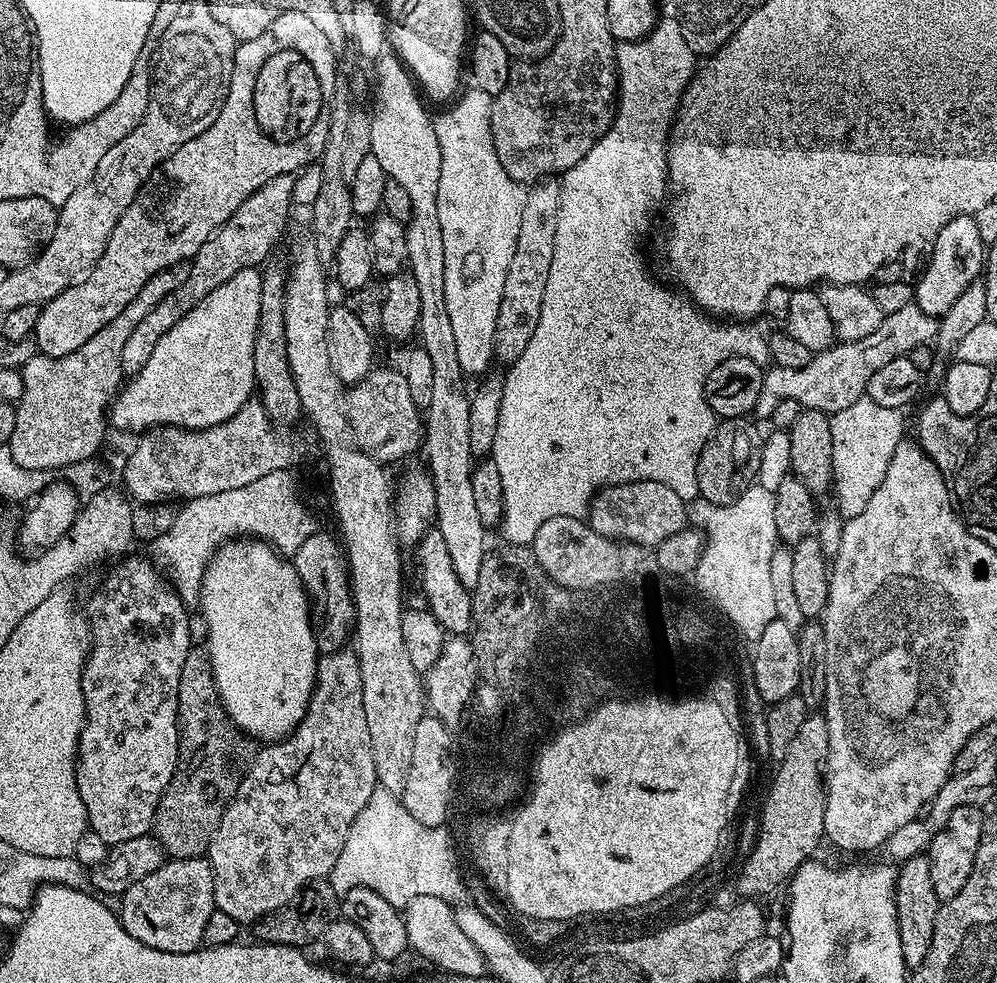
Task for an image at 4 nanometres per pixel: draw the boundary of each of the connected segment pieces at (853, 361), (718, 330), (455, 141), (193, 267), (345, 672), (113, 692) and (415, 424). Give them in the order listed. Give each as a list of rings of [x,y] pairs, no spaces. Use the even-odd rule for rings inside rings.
[[[913,302],[902,310],[885,315],[882,326],[878,326],[874,334],[857,340],[837,342],[825,352],[815,353],[812,360],[798,370],[769,367],[764,373],[762,394],[758,394],[755,415],[770,418],[774,414],[774,406],[786,398],[794,398],[801,409],[813,412],[831,414],[846,410],[846,406],[854,406],[854,402],[858,402],[867,393],[870,378],[874,378],[878,369],[886,366],[886,362],[894,362],[894,358],[908,355],[914,346],[932,344],[939,328],[939,319],[926,314],[926,310]]]
[[[661,15],[657,19],[655,27],[652,28],[652,33],[645,36],[643,40],[625,40],[616,45],[616,79],[618,81],[618,99],[616,102],[616,117],[613,118],[612,124],[606,130],[606,134],[602,138],[598,138],[598,142],[590,150],[590,154],[586,154],[586,158],[582,158],[582,162],[578,162],[569,172],[563,173],[560,183],[560,209],[558,210],[558,224],[554,237],[554,254],[553,262],[551,263],[549,278],[546,281],[545,294],[542,297],[541,313],[539,315],[538,324],[534,329],[534,334],[530,337],[530,342],[526,345],[526,350],[518,356],[517,360],[509,363],[506,370],[508,373],[503,373],[501,409],[498,410],[498,426],[494,435],[494,444],[490,459],[494,462],[494,466],[498,466],[498,475],[502,478],[502,494],[504,495],[504,519],[500,521],[499,531],[504,531],[504,536],[509,545],[512,546],[528,546],[531,545],[534,534],[538,534],[538,526],[542,526],[542,522],[546,522],[546,518],[558,518],[559,516],[575,516],[584,518],[589,515],[589,507],[593,503],[594,497],[601,490],[608,488],[609,485],[628,483],[628,476],[632,476],[632,460],[672,460],[672,456],[697,456],[696,454],[696,436],[707,436],[711,438],[712,432],[716,429],[717,421],[714,419],[713,413],[710,411],[706,398],[704,397],[704,387],[706,386],[706,378],[715,368],[722,362],[726,362],[733,356],[734,358],[750,358],[755,364],[761,366],[767,365],[772,359],[770,354],[770,346],[768,345],[768,336],[765,333],[760,333],[758,329],[752,328],[751,323],[744,322],[725,322],[720,318],[713,318],[705,314],[701,309],[697,308],[687,295],[681,294],[675,287],[667,288],[664,284],[656,284],[654,277],[648,273],[648,268],[644,265],[644,252],[639,248],[640,239],[648,232],[648,227],[652,224],[652,215],[656,211],[661,211],[662,205],[666,200],[666,193],[669,191],[668,183],[668,137],[672,130],[672,121],[676,119],[680,111],[680,99],[684,96],[684,90],[688,83],[692,81],[694,69],[697,67],[698,60],[694,53],[690,50],[690,46],[686,46],[686,37],[682,35],[682,26],[679,19],[675,15]]]
[[[473,87],[467,91],[455,97],[454,103],[448,106],[453,108],[446,109],[432,121],[434,134],[438,134],[438,150],[442,150],[442,178],[438,178],[438,226],[442,226],[442,246],[446,246],[446,314],[450,314],[450,327],[454,329],[454,342],[458,346],[458,366],[464,372],[467,368],[480,368],[487,373],[490,362],[494,360],[495,319],[498,318],[506,272],[513,260],[514,246],[521,229],[526,188],[514,182],[514,178],[506,174],[502,162],[498,162],[498,150],[494,150],[490,126],[494,97]]]
[[[278,174],[278,178],[270,178],[266,186],[254,190],[254,194],[250,194],[250,198],[246,198],[246,202],[234,210],[234,214],[230,214],[228,221],[212,233],[211,238],[202,242],[188,264],[188,273],[184,275],[182,286],[166,294],[166,298],[162,298],[162,302],[158,302],[158,306],[154,306],[154,310],[150,310],[150,314],[138,322],[138,326],[134,326],[130,338],[126,338],[126,347],[122,349],[122,372],[125,377],[131,378],[144,371],[146,361],[150,354],[154,354],[154,346],[158,346],[162,334],[166,334],[190,309],[198,306],[198,302],[202,302],[210,290],[222,286],[242,270],[259,269],[265,263],[263,260],[279,242],[280,234],[288,222],[288,211],[294,208],[292,195],[295,180],[293,174]]]
[[[337,650],[321,655],[316,662],[316,685],[308,701],[308,712],[302,718],[300,725],[282,740],[268,742],[252,757],[252,765],[248,767],[243,782],[238,786],[234,798],[222,814],[222,822],[218,822],[218,830],[214,830],[214,838],[210,842],[206,859],[212,865],[214,874],[214,898],[216,907],[222,914],[230,914],[241,926],[251,925],[263,920],[271,912],[284,908],[295,896],[314,880],[331,877],[334,862],[338,862],[338,854],[342,854],[342,846],[350,834],[350,826],[366,802],[370,802],[370,794],[378,787],[376,771],[374,770],[374,754],[370,750],[370,730],[366,727],[366,710],[362,706],[362,674],[360,673],[360,659],[355,651]]]
[[[125,559],[114,572],[110,573],[108,577],[104,580],[104,585],[100,588],[100,593],[93,598],[88,604],[88,620],[86,616],[86,624],[90,629],[90,651],[87,653],[84,662],[84,673],[82,674],[82,694],[84,695],[84,718],[85,726],[80,732],[80,741],[76,747],[76,781],[78,782],[78,794],[82,794],[82,806],[86,806],[86,814],[88,815],[88,827],[94,834],[98,834],[98,838],[102,838],[102,842],[106,842],[110,846],[113,844],[121,844],[122,842],[130,842],[130,838],[138,838],[139,836],[149,835],[153,831],[154,821],[156,819],[156,807],[158,802],[162,798],[162,794],[168,789],[168,783],[170,778],[174,774],[176,769],[176,761],[180,758],[180,723],[176,720],[176,715],[178,714],[178,678],[182,678],[182,662],[186,662],[188,653],[192,651],[194,647],[194,641],[192,641],[192,636],[188,633],[188,612],[189,609],[186,607],[183,600],[180,598],[180,593],[176,591],[175,587],[167,586],[168,588],[163,588],[160,585],[160,580],[158,577],[152,573],[153,565],[147,564],[144,560],[128,560]]]
[[[380,368],[369,372],[364,380],[351,385],[346,392],[346,407],[348,410],[348,421],[352,427],[352,437],[356,444],[370,458],[381,462],[388,460],[400,460],[403,456],[411,454],[415,448],[419,449],[422,444],[422,411],[414,404],[407,390],[407,382],[403,371],[392,368]]]

